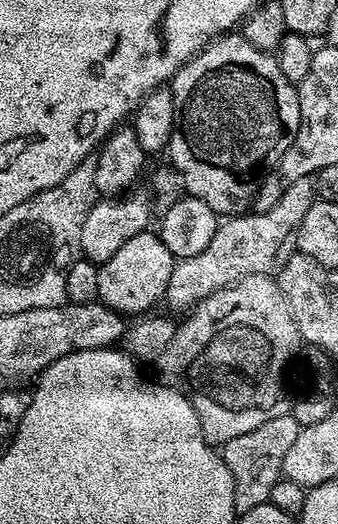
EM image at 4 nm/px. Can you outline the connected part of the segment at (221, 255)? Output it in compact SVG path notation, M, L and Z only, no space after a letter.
M293 179L280 193L280 200L270 210L253 214L236 214L219 225L214 238L202 254L176 260L172 265L170 286L166 286L163 303L172 314L187 314L210 294L228 288L246 276L272 276L297 251L298 226L306 218L306 210L314 203L314 184L311 179Z

